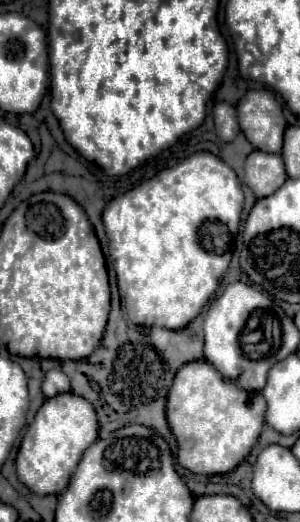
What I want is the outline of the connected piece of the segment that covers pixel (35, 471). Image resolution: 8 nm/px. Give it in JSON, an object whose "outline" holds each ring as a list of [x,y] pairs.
{"outline":[[[62,393],[38,409],[16,457],[18,479],[36,495],[60,495],[66,491],[82,453],[98,439],[98,417],[94,407],[80,395]]]}

